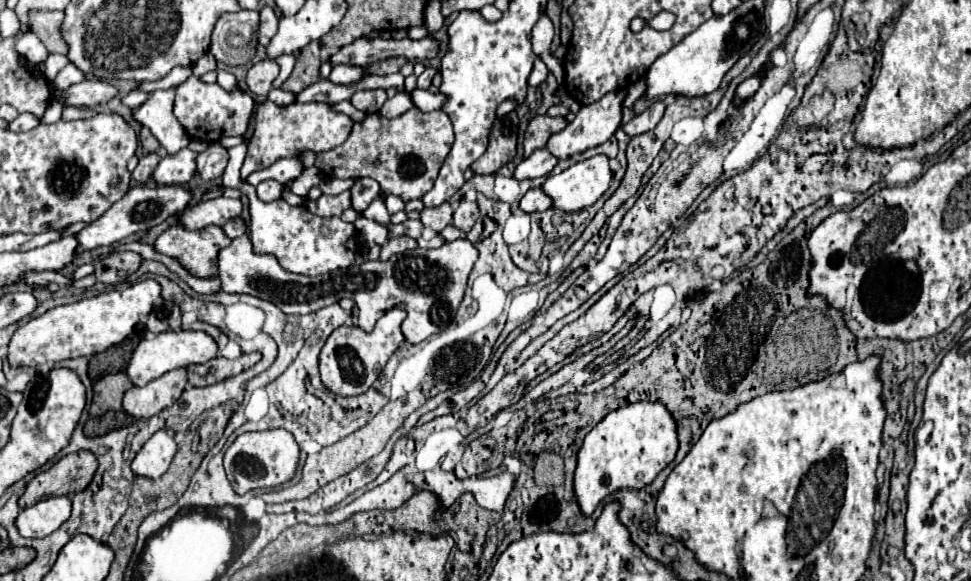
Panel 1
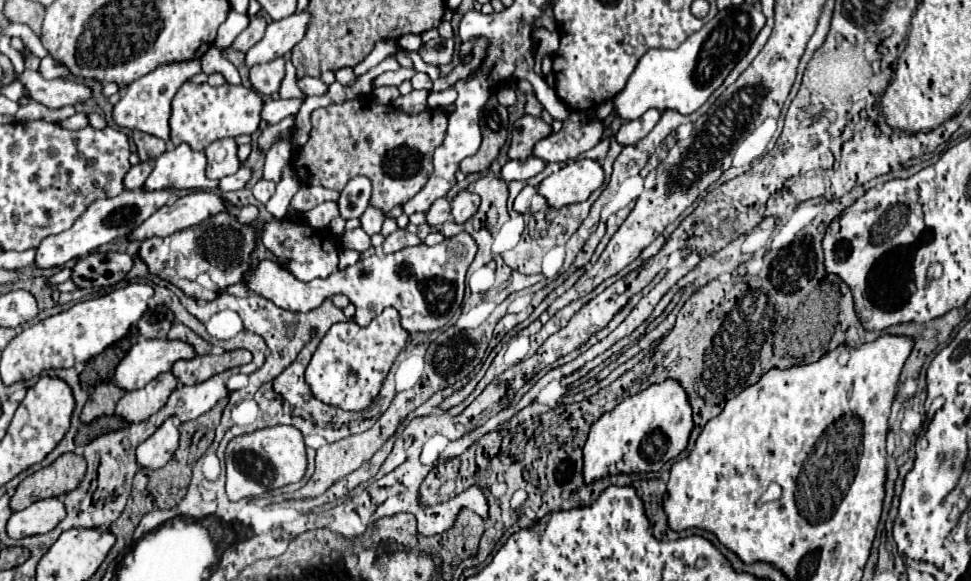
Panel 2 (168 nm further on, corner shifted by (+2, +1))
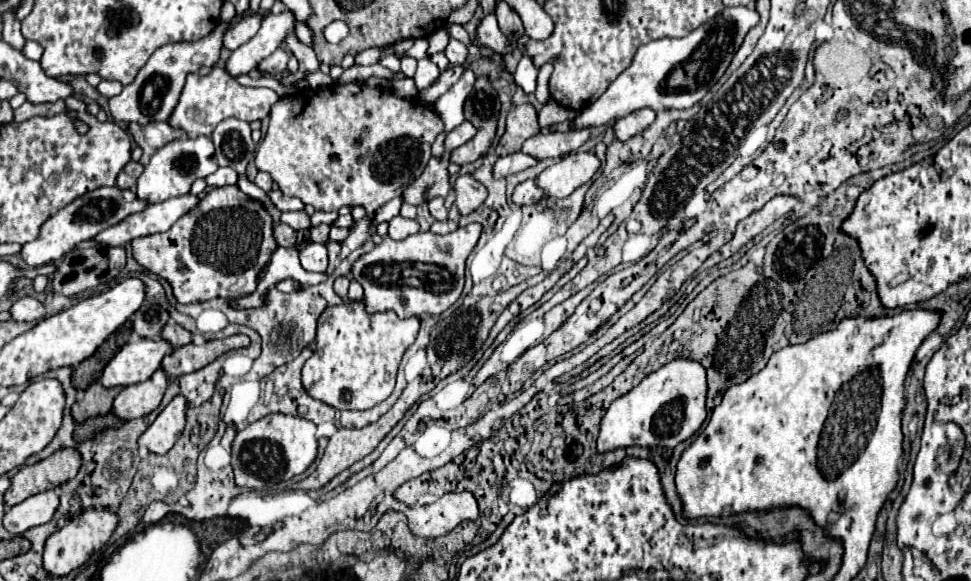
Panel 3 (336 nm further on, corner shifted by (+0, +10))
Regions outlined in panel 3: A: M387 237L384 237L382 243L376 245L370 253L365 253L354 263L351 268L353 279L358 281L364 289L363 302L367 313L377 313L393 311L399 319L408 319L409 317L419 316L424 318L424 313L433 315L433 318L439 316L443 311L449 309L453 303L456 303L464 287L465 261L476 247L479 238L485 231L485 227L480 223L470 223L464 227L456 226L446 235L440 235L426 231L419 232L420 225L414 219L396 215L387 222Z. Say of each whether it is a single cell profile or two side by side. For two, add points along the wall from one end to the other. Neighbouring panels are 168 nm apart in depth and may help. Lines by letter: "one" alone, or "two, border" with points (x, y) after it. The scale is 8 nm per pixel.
A: two, border (418, 232), (408, 234), (399, 240), (387, 236)

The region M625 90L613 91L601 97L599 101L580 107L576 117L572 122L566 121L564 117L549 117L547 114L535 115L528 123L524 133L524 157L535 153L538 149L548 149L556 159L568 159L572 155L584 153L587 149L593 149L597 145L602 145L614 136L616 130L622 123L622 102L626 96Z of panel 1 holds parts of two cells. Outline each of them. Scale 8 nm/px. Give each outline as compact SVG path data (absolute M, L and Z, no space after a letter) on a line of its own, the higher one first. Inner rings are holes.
M625 90L613 91L601 97L599 101L580 107L576 117L572 122L568 122L566 128L559 133L556 133L548 139L545 149L548 149L556 159L568 159L572 155L584 153L587 149L593 149L597 145L602 145L614 136L616 130L621 127L622 123L622 102L626 96Z
M547 114L535 115L528 123L524 133L524 157L535 153L536 150L545 148L550 137L560 131L563 131L568 125L564 117L549 117Z

